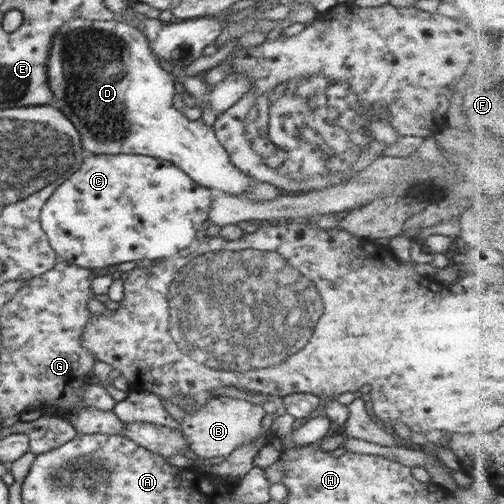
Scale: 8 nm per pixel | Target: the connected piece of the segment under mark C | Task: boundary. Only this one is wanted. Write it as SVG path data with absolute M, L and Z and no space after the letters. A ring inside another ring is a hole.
M92 154L49 196L39 221L59 260L92 269L107 269L122 262L154 263L189 253L195 242L207 237L201 225L209 220L213 194L167 160L135 154Z

